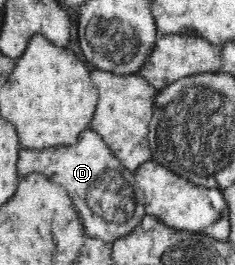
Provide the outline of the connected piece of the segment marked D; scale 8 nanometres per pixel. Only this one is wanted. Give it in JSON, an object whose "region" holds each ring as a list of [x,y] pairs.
{"region":[[[89,127],[79,134],[74,145],[66,145],[65,148],[55,146],[37,150],[22,147],[16,167],[22,177],[29,173],[41,173],[64,186],[79,210],[85,234],[91,238],[101,238],[112,244],[130,233],[146,216],[143,193],[135,182],[134,171],[123,168],[100,134]]]}

